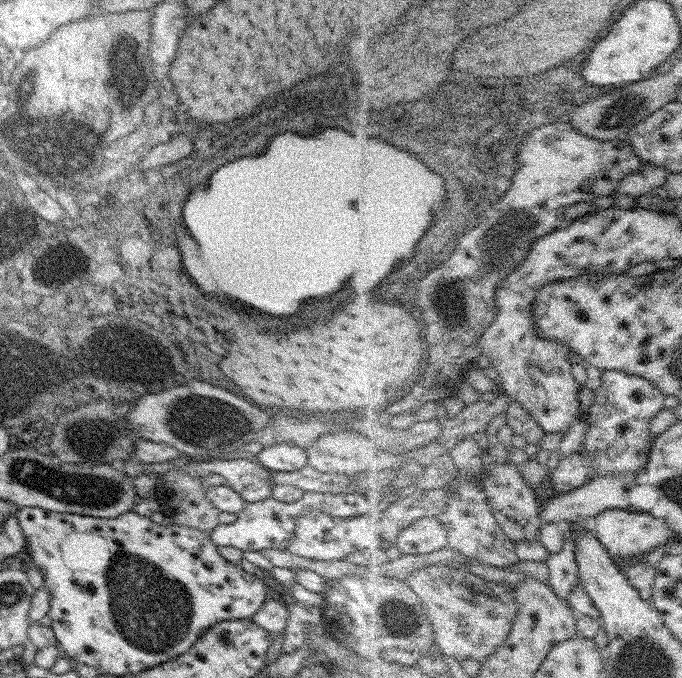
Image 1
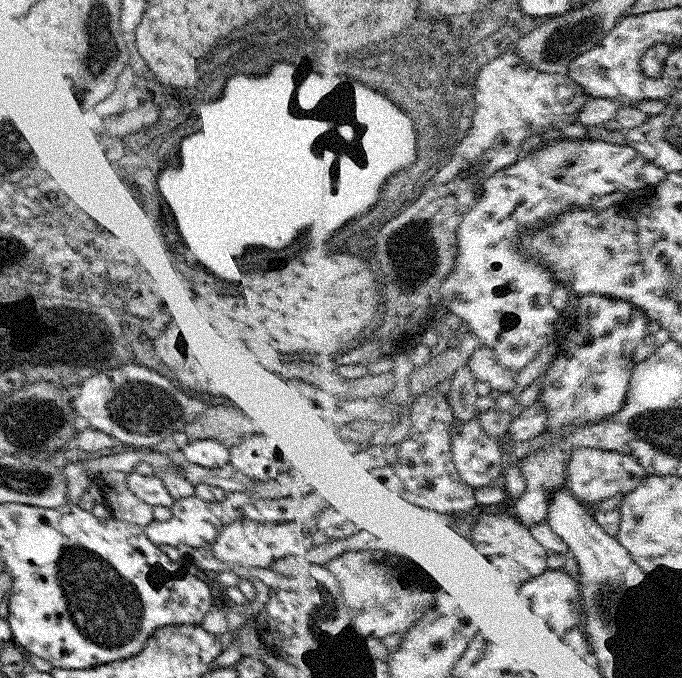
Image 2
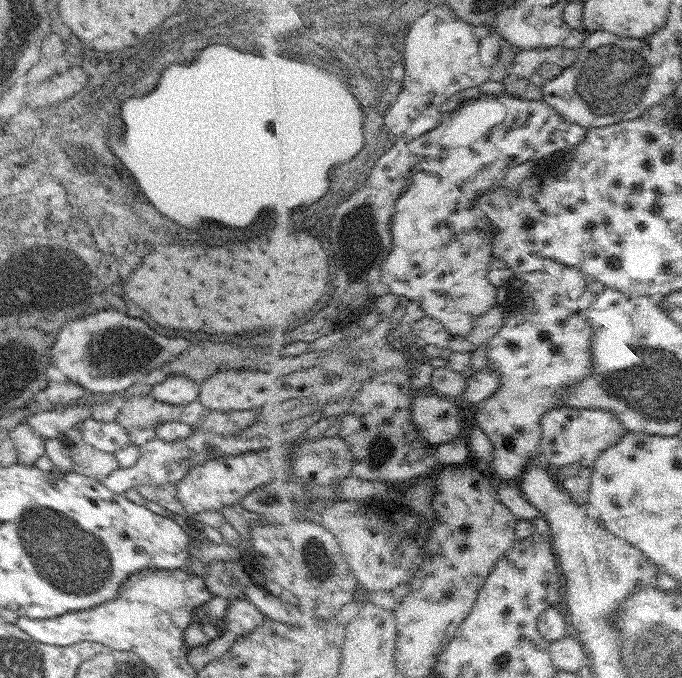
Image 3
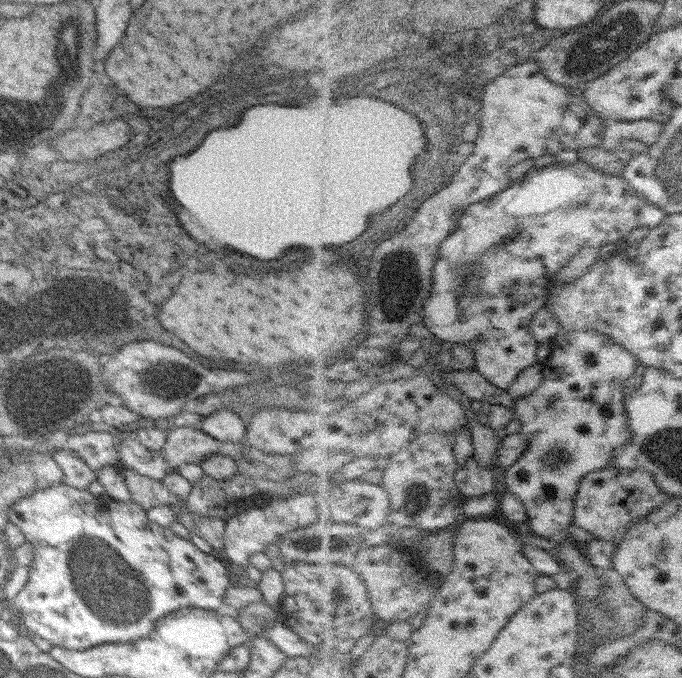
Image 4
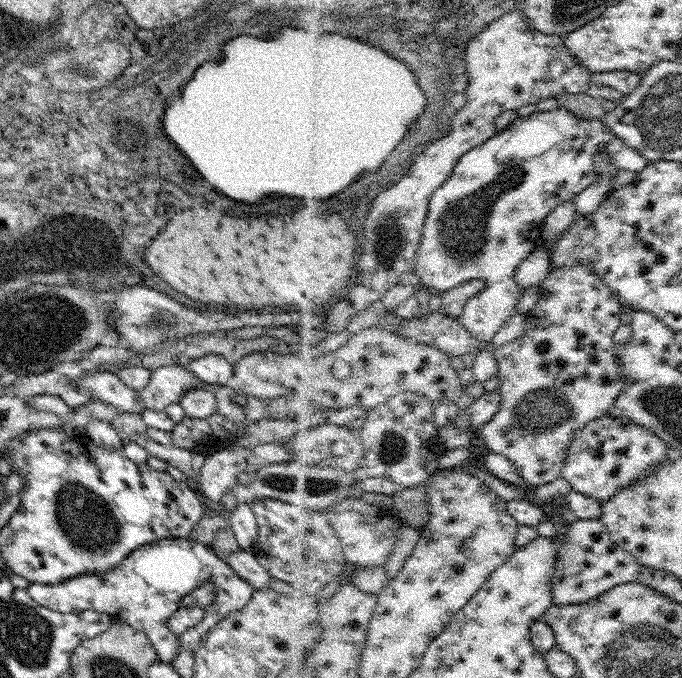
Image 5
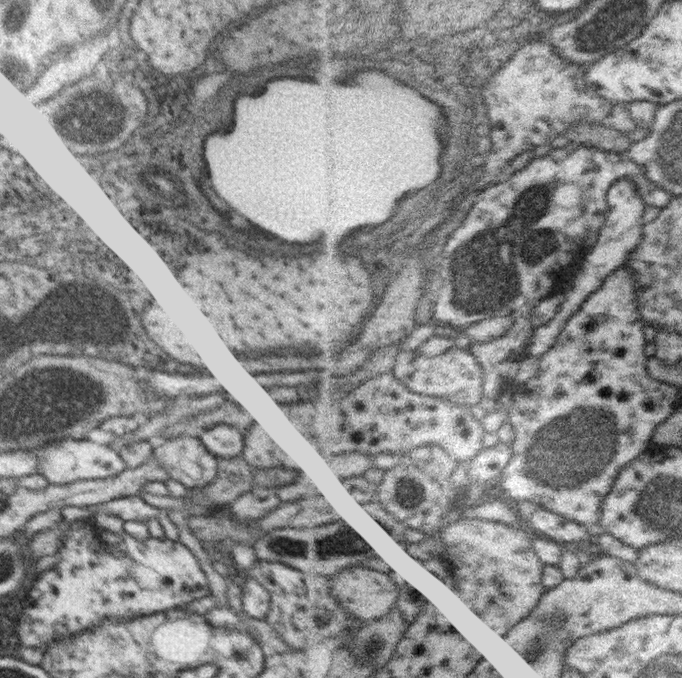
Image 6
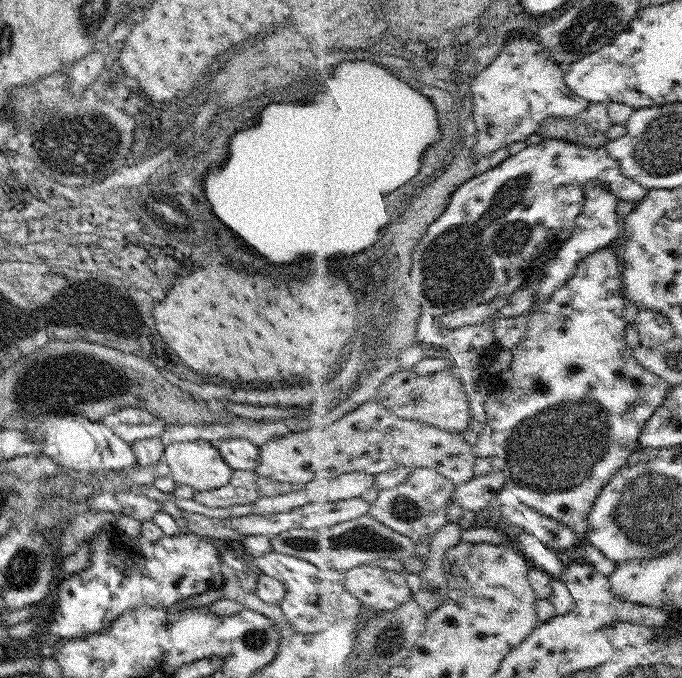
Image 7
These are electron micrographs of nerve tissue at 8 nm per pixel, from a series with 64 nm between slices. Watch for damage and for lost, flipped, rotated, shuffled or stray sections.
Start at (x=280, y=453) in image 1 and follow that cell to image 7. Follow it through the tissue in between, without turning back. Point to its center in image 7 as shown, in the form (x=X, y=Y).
(x=242, y=455)

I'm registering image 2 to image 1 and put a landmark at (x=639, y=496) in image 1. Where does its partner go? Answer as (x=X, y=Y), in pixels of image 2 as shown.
(x=609, y=433)

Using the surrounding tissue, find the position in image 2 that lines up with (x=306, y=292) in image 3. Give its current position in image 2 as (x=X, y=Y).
(x=349, y=314)

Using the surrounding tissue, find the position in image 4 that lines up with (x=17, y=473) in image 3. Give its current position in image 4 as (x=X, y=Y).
(x=66, y=494)

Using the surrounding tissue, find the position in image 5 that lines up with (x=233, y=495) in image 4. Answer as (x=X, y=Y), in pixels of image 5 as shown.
(x=214, y=431)

